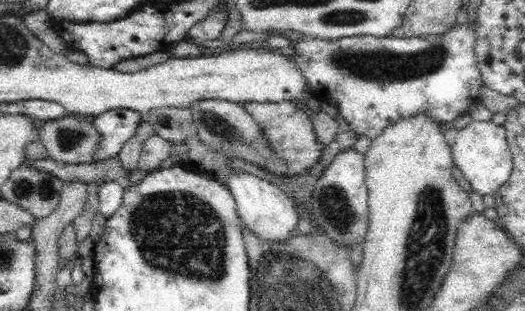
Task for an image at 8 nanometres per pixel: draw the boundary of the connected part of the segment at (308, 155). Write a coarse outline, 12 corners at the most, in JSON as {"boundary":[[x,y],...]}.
{"boundary":[[293,102],[243,105],[289,176],[321,156],[311,118]]}

